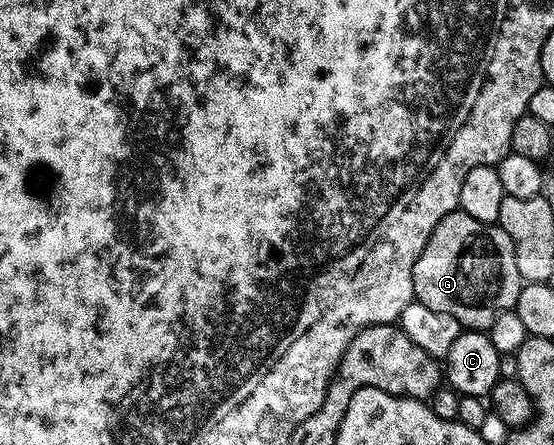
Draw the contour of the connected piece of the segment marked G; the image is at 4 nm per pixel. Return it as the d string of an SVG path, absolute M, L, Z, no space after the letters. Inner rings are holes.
M462 211L445 215L445 219L437 223L433 235L429 235L429 243L425 243L425 251L421 251L417 263L413 263L415 300L425 303L425 307L433 311L445 311L445 315L453 315L453 319L457 319L467 331L490 330L499 313L514 310L524 284L517 267L517 255L513 251L513 239L505 235L498 223L481 223L473 219L473 215Z

